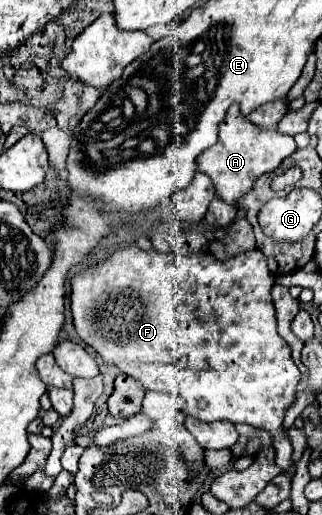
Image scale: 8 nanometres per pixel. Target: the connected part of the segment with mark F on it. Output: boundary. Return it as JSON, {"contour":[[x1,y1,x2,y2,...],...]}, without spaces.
{"contour":[[126,246,72,278,72,324,78,338,92,346,108,364,136,378,146,390,176,396,188,416,204,422,244,422,266,430,276,450,276,465,286,472,292,446,282,420,294,400,300,370,290,356,290,346,276,332,276,312,270,298,274,278,260,250,246,250,228,260,216,260,210,252,168,254]]}

